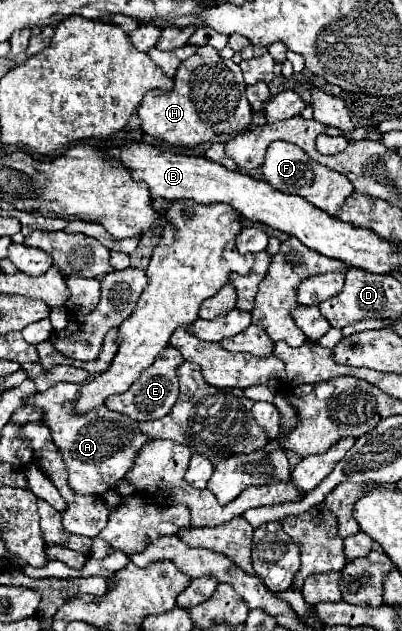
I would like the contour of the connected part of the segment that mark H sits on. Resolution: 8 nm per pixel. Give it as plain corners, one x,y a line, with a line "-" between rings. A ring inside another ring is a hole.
210,45
184,59
174,75
174,89
168,93
146,93
138,115
144,133
178,147
198,147
202,143
226,141
226,135
244,131
252,121
252,107
246,99
246,83
240,67
232,59
222,59

